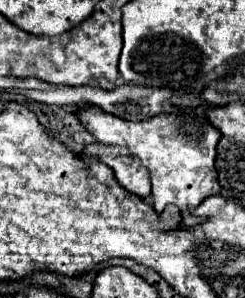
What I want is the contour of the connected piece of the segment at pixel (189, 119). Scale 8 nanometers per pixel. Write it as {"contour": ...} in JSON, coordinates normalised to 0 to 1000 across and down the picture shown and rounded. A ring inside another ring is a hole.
{"contour":[[[800,326],[743,332],[702,352],[702,372],[743,379],[661,379],[588,406],[506,406],[473,386],[424,379],[392,359],[343,359],[318,372],[343,426],[392,460],[392,473],[424,487],[490,487],[522,493],[522,507],[571,534],[571,547],[604,567],[620,607],[620,668],[629,701],[657,715],[686,681],[727,688],[743,715],[735,762],[784,762],[841,742],[841,728],[800,728],[776,715],[824,668],[898,648],[890,581],[873,560],[882,534],[882,480],[898,446],[833,399],[833,366],[849,352],[808,339]],[[359,413],[359,419],[351,419]]]}

